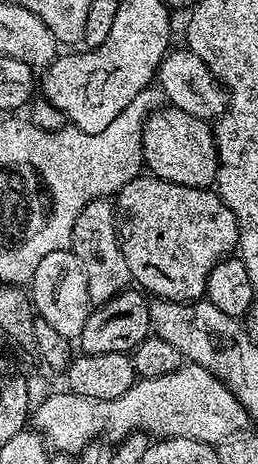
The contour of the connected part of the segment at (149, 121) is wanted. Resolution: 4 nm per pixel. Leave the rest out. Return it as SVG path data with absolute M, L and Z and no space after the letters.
M170 105L151 112L143 124L143 161L156 179L210 188L219 178L219 154L212 124Z

